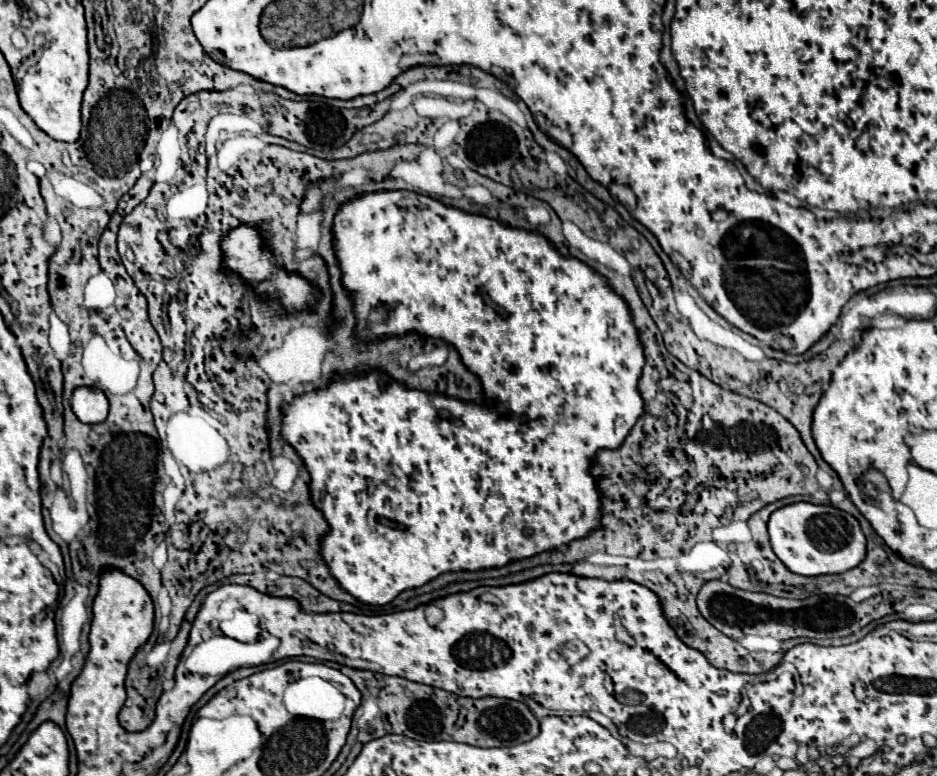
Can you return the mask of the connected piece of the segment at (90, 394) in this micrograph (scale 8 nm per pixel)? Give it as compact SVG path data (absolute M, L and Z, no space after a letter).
M76 388L72 394L72 412L84 424L100 424L108 416L108 400L98 388Z

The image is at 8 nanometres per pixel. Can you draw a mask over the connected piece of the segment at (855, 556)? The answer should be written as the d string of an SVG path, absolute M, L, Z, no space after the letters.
M798 502L778 508L768 520L768 532L774 554L788 570L800 576L842 574L858 566L866 556L866 538L858 520L834 506Z

